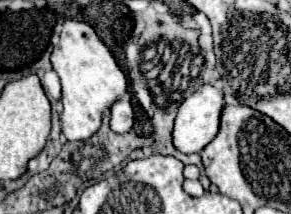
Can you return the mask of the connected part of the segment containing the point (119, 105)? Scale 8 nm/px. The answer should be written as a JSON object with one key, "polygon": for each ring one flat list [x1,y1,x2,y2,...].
{"polygon":[[129,94,121,96,121,100,117,100,113,106,111,106,111,130,113,132,129,132,133,128,133,108,131,108,131,98]]}

